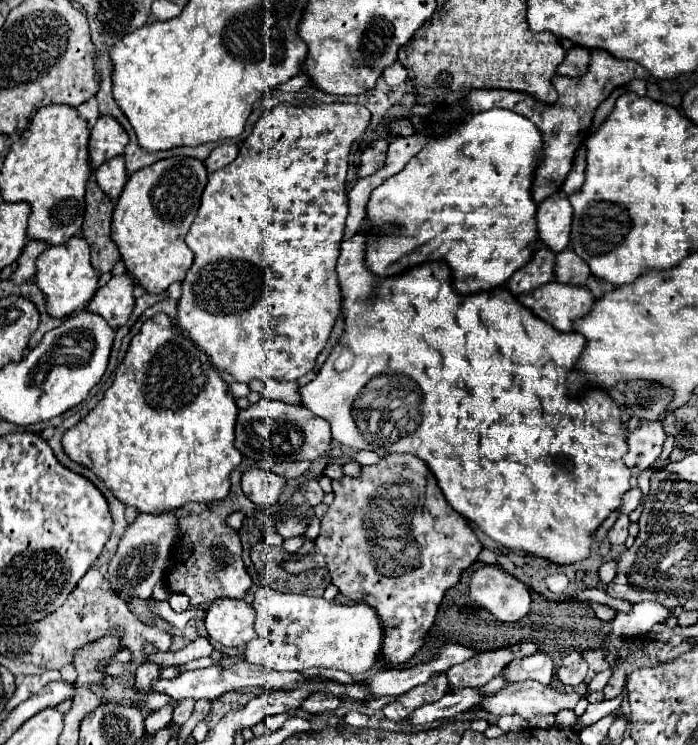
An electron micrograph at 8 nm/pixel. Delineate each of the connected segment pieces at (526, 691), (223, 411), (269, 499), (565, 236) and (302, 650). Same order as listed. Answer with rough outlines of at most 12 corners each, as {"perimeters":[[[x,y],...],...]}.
{"perimeters":[[[532,680],[506,684],[478,708],[526,720],[604,700],[602,692],[556,692]],[[156,314],[62,436],[122,504],[222,500],[236,408]],[[260,468],[242,474],[242,492],[260,508],[276,504],[286,480]],[[564,192],[538,204],[538,240],[568,246],[572,206]],[[258,588],[244,660],[364,674],[384,628],[364,602]]]}

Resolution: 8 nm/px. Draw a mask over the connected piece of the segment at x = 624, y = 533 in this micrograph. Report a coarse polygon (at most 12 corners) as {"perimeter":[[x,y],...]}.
{"perimeter":[[620,516],[608,540],[612,546],[622,546],[628,538],[628,516]]}

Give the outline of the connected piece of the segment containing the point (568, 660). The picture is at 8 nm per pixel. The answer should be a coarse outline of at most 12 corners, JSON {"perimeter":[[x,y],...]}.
{"perimeter":[[580,652],[562,660],[556,676],[564,686],[578,686],[588,672]]}

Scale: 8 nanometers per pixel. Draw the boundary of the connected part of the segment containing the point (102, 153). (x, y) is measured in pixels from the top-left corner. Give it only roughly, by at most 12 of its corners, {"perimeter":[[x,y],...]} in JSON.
{"perimeter":[[110,116],[98,118],[88,140],[96,170],[120,156],[128,134]]}

